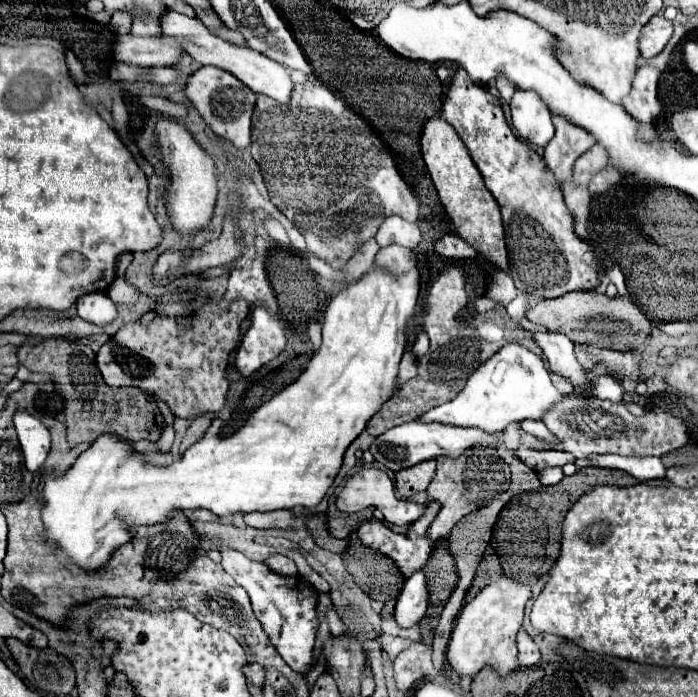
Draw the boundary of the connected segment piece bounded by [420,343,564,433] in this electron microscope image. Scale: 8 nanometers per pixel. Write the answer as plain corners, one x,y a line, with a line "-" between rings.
506,343
496,355
482,363
472,379
466,381
464,389
448,403
430,409
420,417
420,421
438,421
448,425
478,427
490,433
502,431
512,421
522,419
542,419
542,413
564,397
550,381
550,375
538,355
518,343

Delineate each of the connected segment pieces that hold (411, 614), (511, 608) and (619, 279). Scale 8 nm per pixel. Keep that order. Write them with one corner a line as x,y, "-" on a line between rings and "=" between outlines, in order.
422,569
416,571
402,587
396,607
394,607
394,619
400,627
412,627
422,621
428,609
428,589
=
502,575
498,581
484,587
460,613
450,637
446,659
458,675
474,677
480,669
492,667
500,677
518,669
516,633
522,627
524,607
530,599
530,587
=
608,265
608,269
606,269
606,277
618,287
618,293
620,293
622,297
628,295
628,291
626,291
626,283
624,283
624,273
620,271
618,265

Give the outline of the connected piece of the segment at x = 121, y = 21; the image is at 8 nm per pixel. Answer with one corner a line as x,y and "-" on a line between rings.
117,11
112,16
109,27
116,31
116,33
120,33
121,35
128,34
131,29
132,17
129,13
123,11

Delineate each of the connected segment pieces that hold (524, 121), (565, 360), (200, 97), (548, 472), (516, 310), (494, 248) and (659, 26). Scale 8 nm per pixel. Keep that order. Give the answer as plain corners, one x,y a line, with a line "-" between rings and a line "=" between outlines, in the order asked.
516,89
510,101
514,127
532,147
544,147
554,137
554,125
546,103
534,91
=
538,331
532,335
538,341
538,345
542,347
544,355
550,363
550,371
566,377
580,395
590,393
590,379
586,377
584,367
580,365
580,361
574,355
574,343
566,335
560,335
560,333
=
200,67
188,77
186,97
218,137
230,141
236,149
250,145
250,117
256,103
256,93
246,89
246,85
242,85
242,81
238,81
232,73
218,67
=
547,467
539,473
539,480
543,486
555,485
564,477
561,467
=
520,293
520,295
510,303
510,305
506,305
506,311
508,311
508,315
510,315
510,319
512,319
514,323
518,323
520,319
524,319
524,317
526,317
528,299
530,299
530,295
=
434,117
426,123
422,131
422,157
428,167
428,173
432,177
432,183
436,187
436,193
440,197
440,203
450,217
450,223
454,231
468,241
480,255
484,255
490,263
494,263
498,269
508,271
508,251
504,243
504,227
500,217
500,207
496,199
488,193
484,187
482,175
476,169
472,157
468,155
466,145
454,131
454,127
444,121
442,117
=
654,15
640,31
640,39
638,39
640,55
644,59
656,57
664,49
670,37
672,37
672,23
666,21
662,15

